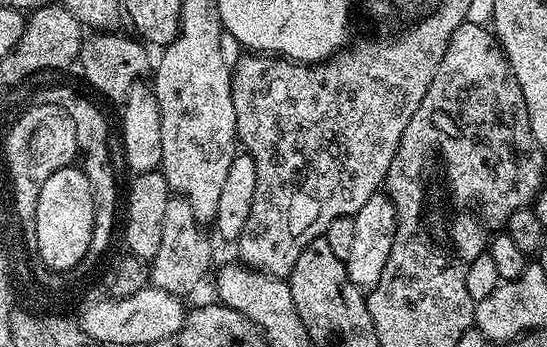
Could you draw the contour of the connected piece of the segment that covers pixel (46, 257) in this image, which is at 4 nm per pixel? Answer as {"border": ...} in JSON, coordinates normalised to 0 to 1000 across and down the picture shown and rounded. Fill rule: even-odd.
{"border":[[[133,473],[99,496],[69,562],[66,602],[64,729],[91,775],[130,781],[157,738],[172,657],[172,565],[165,519],[144,476]]]}

